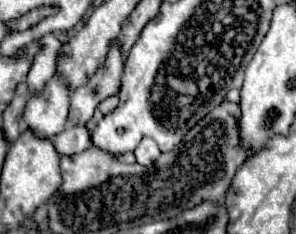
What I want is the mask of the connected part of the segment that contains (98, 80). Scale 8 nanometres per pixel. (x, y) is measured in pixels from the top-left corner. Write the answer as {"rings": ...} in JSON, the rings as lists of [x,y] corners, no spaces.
{"rings":[[[113,40],[97,72],[89,76],[85,86],[79,86],[71,92],[69,120],[73,124],[87,124],[99,102],[119,92],[123,66],[125,66],[125,56],[121,52],[119,40]]]}

